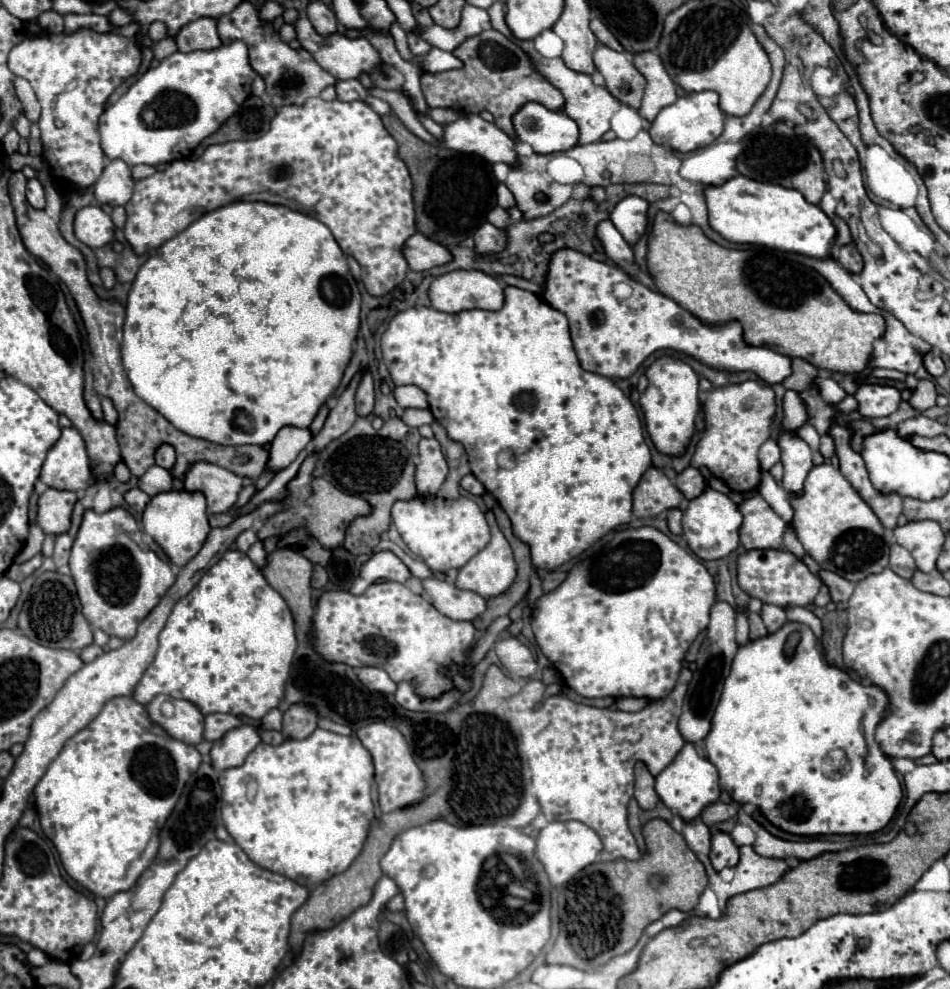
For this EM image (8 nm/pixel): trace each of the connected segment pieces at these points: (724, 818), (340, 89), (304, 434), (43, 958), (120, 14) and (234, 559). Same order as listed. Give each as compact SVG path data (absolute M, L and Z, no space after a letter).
M721 801L711 803L709 807L703 809L701 819L709 829L729 833L737 823L737 805L727 805Z
M349 79L349 81L337 81L335 83L337 97L341 101L365 101L367 99L367 89L361 85L359 79Z
M283 427L269 449L269 463L267 471L281 471L285 469L309 443L311 433L309 429L297 429L297 427Z
M31 949L31 951L27 953L27 959L29 959L29 963L31 963L33 967L41 967L41 965L45 965L45 963L51 961L51 957L49 957L45 951L41 951L41 949Z
M117 7L117 9L113 9L113 11L111 11L109 21L111 21L113 25L123 27L123 25L129 25L129 23L133 21L133 13L131 13L131 11L127 11L127 9L123 9L123 7Z
M229 549L203 577L201 581L191 589L189 595L185 595L183 599L179 599L165 623L165 627L159 633L159 647L155 653L155 659L151 663L151 667L145 671L143 679L139 681L139 685L133 689L133 701L141 703L141 705L149 705L153 697L157 695L169 695L173 699L187 699L191 703L195 703L203 715L211 715L211 713L231 713L231 715L245 715L251 719L261 719L263 715L267 715L271 709L279 707L281 699L285 697L285 683L289 677L289 669L291 669L291 661L293 655L297 651L297 637L295 637L295 621L293 615L285 603L285 599L281 599L281 595L265 581L265 577L259 573L259 569L255 567L255 563L241 551L237 549Z

